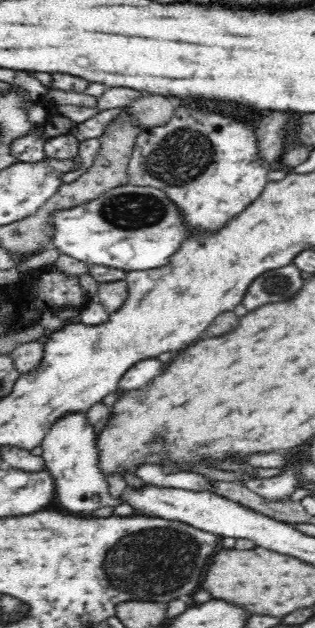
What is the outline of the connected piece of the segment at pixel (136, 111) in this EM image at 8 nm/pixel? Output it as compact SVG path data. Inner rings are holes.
M146 94L135 100L126 109L133 114L137 124L149 129L150 127L164 126L172 120L176 107L180 101L156 94Z

